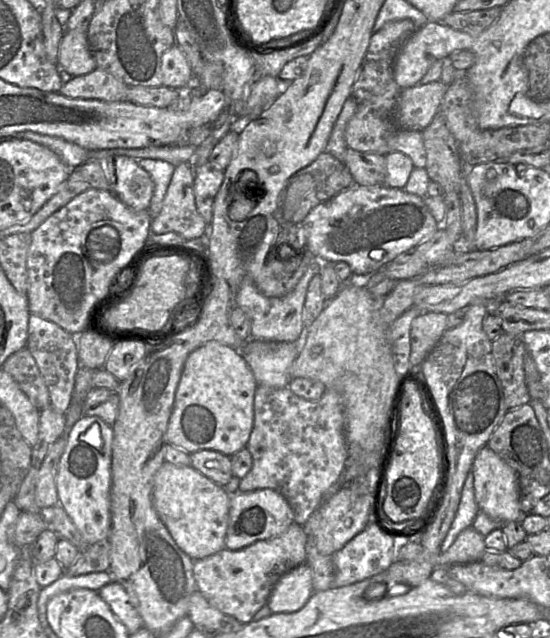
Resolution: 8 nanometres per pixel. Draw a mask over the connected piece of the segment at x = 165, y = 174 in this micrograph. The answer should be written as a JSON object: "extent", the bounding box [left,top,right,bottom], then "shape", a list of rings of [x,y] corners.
{"extent":[137,158,175,221],"shape":[[[143,158],[137,160],[137,163],[141,168],[150,174],[154,182],[154,192],[148,208],[152,221],[152,219],[154,219],[161,210],[167,188],[175,170],[175,166],[164,160]]]}

